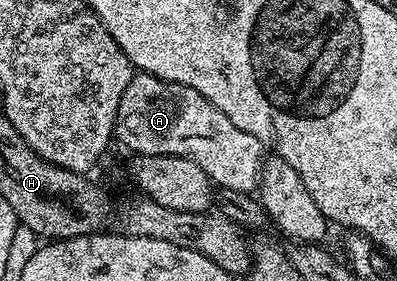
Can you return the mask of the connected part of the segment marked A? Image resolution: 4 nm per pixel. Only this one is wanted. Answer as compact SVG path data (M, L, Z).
M143 72L133 73L130 84L126 84L126 92L122 92L122 100L116 109L115 137L120 138L124 146L132 149L133 155L153 154L154 156L182 156L192 158L206 172L217 187L234 190L243 194L252 194L260 181L260 169L264 167L266 157L265 143L259 142L250 132L242 132L226 112L218 112L206 96L194 92L194 88L183 86L177 82L163 82L158 76Z

